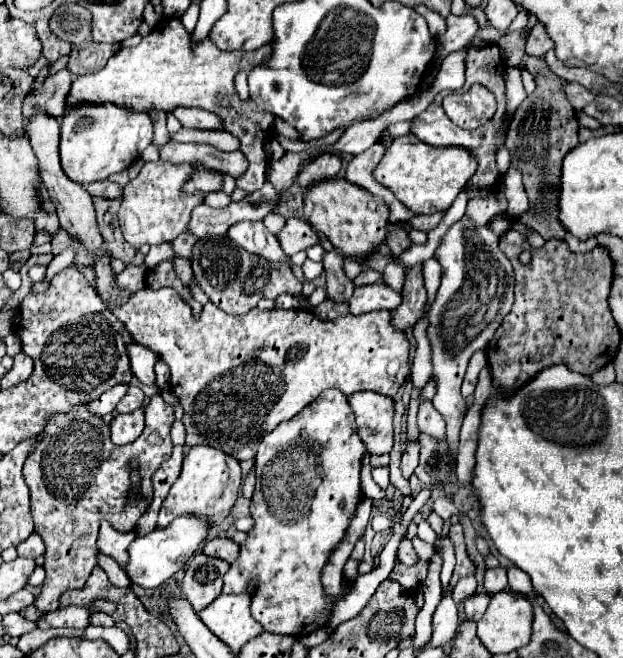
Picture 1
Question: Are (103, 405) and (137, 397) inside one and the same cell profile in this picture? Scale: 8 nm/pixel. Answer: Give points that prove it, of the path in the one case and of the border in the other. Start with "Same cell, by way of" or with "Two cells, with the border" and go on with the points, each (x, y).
Two cells, with the border (115, 411), (118, 401), (121, 401), (121, 398), (123, 398), (123, 396), (127, 393), (128, 385)

